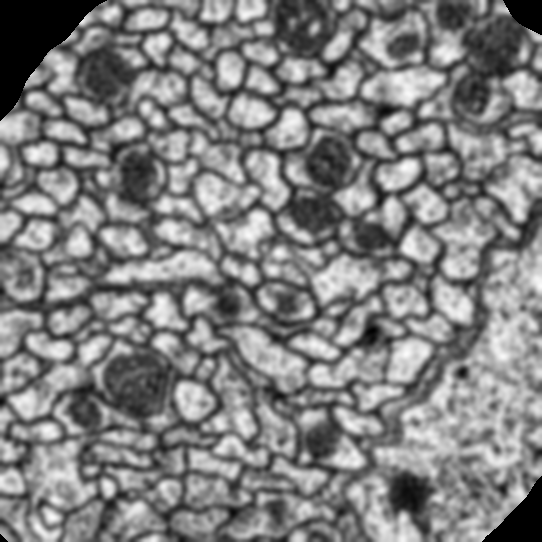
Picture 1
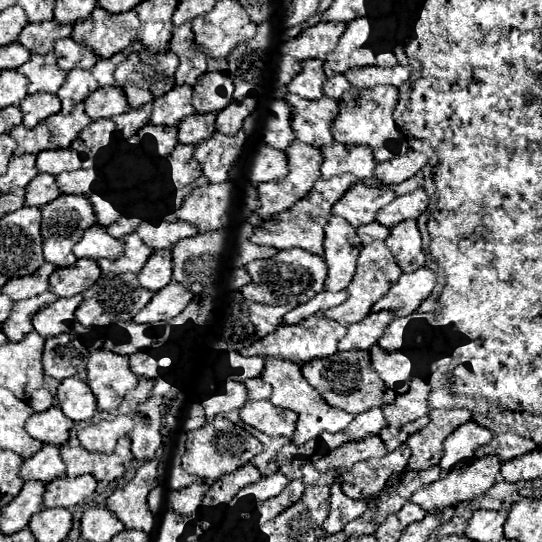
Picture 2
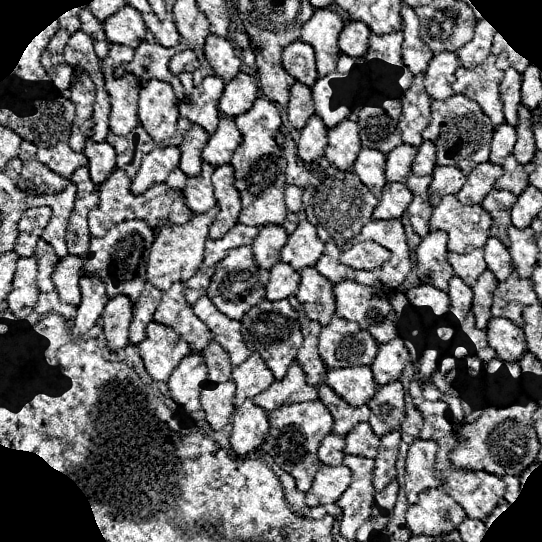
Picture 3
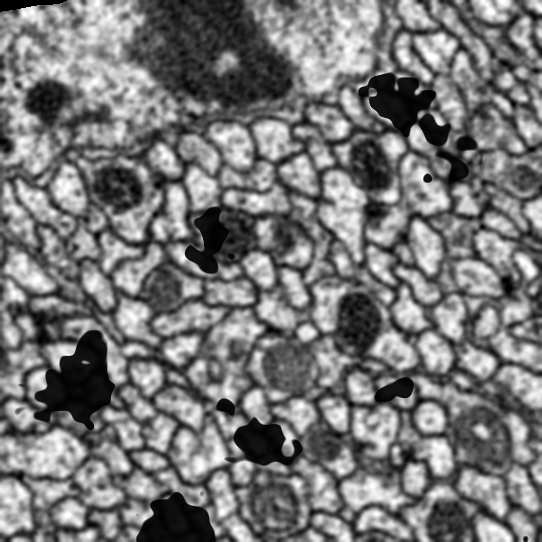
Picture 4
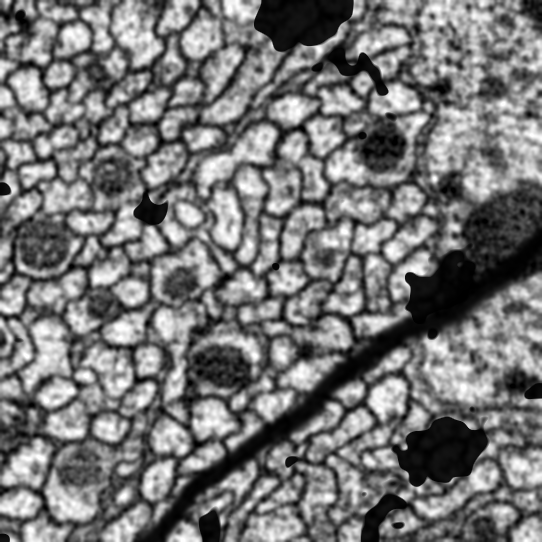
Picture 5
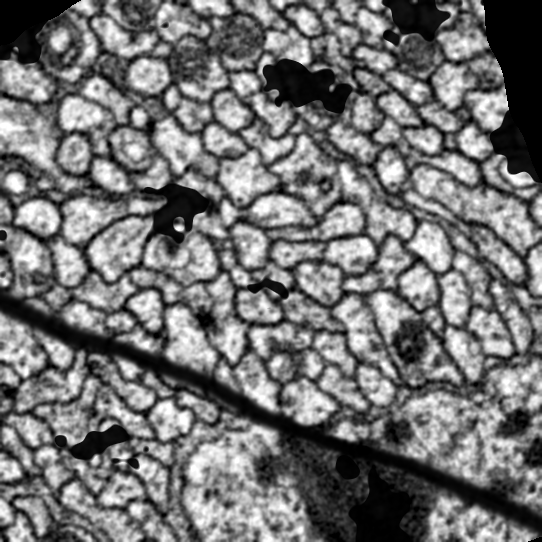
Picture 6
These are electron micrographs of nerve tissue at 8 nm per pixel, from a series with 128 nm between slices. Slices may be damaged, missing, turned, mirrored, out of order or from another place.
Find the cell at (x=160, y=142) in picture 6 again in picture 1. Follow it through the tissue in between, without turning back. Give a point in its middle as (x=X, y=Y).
(x=165, y=204)

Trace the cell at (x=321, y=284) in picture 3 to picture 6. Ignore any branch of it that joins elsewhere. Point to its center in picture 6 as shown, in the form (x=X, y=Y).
(x=286, y=255)

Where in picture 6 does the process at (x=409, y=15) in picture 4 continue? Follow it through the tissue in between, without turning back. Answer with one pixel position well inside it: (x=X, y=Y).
(x=152, y=523)

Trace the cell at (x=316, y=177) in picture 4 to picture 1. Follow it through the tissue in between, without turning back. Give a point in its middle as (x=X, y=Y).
(x=364, y=362)

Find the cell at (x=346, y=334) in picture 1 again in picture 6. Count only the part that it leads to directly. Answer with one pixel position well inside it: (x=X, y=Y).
(x=265, y=341)

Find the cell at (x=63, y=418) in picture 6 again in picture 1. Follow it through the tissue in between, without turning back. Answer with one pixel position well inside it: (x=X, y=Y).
(x=166, y=496)

